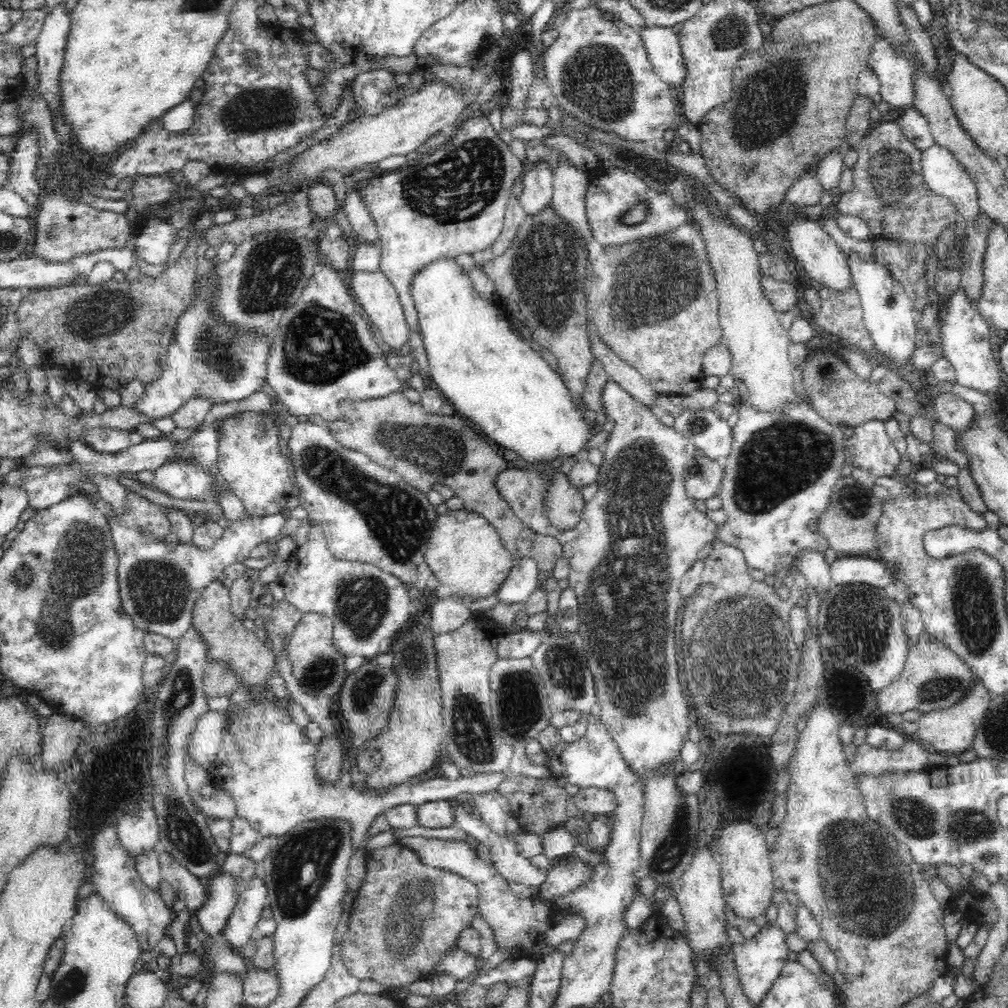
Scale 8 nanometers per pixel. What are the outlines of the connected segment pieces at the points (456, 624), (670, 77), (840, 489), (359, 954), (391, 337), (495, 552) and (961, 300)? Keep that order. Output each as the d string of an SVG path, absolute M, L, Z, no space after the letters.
M449 596L444 599L437 599L432 604L427 620L432 633L438 636L458 630L472 614L474 611L467 608L463 599Z
M642 27L640 36L654 73L666 85L683 85L688 76L679 38L672 27Z
M846 476L846 478L841 477L832 488L828 508L826 508L818 518L817 532L826 537L826 541L829 543L829 548L836 551L840 556L868 556L868 552L876 549L877 546L875 530L878 519L882 514L882 505L883 500L874 497L870 489L858 484L854 478L851 476Z
M398 842L376 848L367 857L368 872L354 908L350 910L352 920L342 942L341 957L352 976L360 980L372 979L389 991L392 987L406 986L436 972L436 966L440 966L451 946L459 941L460 930L470 928L473 917L479 913L479 891L473 882L424 863L414 849Z
M380 270L374 272L354 271L350 288L352 288L356 300L360 302L361 308L364 309L365 316L377 329L381 340L389 348L398 352L409 340L410 332L407 327L406 314L403 313L403 306L395 286Z
M449 508L436 519L425 551L425 562L440 582L452 588L454 596L468 596L476 601L498 594L516 560L503 546L498 531L484 517L464 508Z
M962 287L956 288L952 294L946 296L946 304L938 311L935 328L941 332L941 347L943 355L955 368L955 380L962 386L980 390L980 392L997 392L1000 386L1001 368L994 362L994 354L990 347L990 333L988 323L980 316L977 309L972 306L966 291Z

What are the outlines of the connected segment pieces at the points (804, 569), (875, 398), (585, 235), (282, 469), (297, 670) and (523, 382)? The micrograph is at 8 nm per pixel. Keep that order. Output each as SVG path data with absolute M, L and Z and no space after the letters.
M803 549L801 552L795 564L795 570L799 570L799 573L807 578L809 586L813 587L821 598L822 593L835 585L831 579L830 564L826 562L822 552L810 549Z
M828 346L806 353L801 370L807 402L828 423L854 428L872 420L886 422L893 418L896 412L894 400L883 395L877 385L856 375L839 354Z
M560 161L559 165L553 170L553 195L551 196L551 202L550 202L550 204L554 208L555 214L559 218L562 218L564 221L566 221L567 226L570 226L572 227L572 229L576 229L576 231L578 231L578 235L580 235L580 237L582 237L582 241L584 241L584 246L586 246L586 250L587 250L587 245L593 241L593 234L589 225L588 215L586 215L585 198L586 198L586 193L588 190L588 183L589 183L589 177L587 176L587 173L580 171L578 168L575 168L574 165L570 164L569 161Z
M276 408L268 411L246 410L236 412L232 416L222 418L218 422L218 463L220 475L225 482L233 489L233 494L240 498L248 515L262 517L278 512L287 512L286 502L297 492L295 483L290 480L290 470L288 470L288 460L284 458L280 450L280 421L275 416Z
M303 613L292 631L287 646L292 673L303 691L316 697L333 697L340 693L345 678L350 674L344 668L345 656L334 646L334 623L326 615Z
M441 258L439 261L431 262L430 265L426 265L424 269L419 270L412 277L410 291L415 304L414 308L417 312L419 331L426 349L431 379L436 384L436 388L443 393L448 402L453 406L453 409L461 417L473 424L484 436L490 436L490 441L493 444L498 442L498 444L502 444L502 447L512 448L514 452L518 452L518 456L522 458L523 464L524 460L530 462L530 464L534 464L534 462L542 464L542 460L556 460L556 456L574 458L574 456L580 454L580 450L584 450L584 446L590 440L590 420L586 420L586 414L582 416L582 412L578 410L580 406L578 406L574 398L570 398L568 387L564 384L563 379L560 378L557 372L552 372L548 368L548 364L542 360L540 353L534 351L526 339L523 339L520 334L516 334L516 332L510 329L508 319L500 319L498 307L492 301L482 298L480 292L474 289L474 283L472 283L469 273L456 263L455 258Z

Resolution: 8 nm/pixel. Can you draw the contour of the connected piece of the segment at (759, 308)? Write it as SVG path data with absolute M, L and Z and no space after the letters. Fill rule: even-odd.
M694 202L690 208L692 215L690 220L700 228L700 234L704 237L708 261L712 265L714 281L716 281L717 298L719 303L719 323L722 327L723 336L726 338L725 345L731 350L730 376L735 378L734 391L740 397L743 405L749 405L758 411L773 411L788 402L802 403L798 394L794 391L794 368L790 364L787 348L790 346L788 331L780 324L779 312L774 310L761 286L762 272L759 269L760 254L754 250L754 239L750 233L742 232L742 226L734 226L732 222L724 220L722 216L712 216L708 210L710 206L706 202Z

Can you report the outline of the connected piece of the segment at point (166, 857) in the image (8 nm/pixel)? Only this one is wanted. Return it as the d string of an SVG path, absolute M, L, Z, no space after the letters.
M161 850L159 863L161 878L178 893L178 898L184 902L190 912L195 913L206 904L208 890L202 878L192 874L166 850Z

